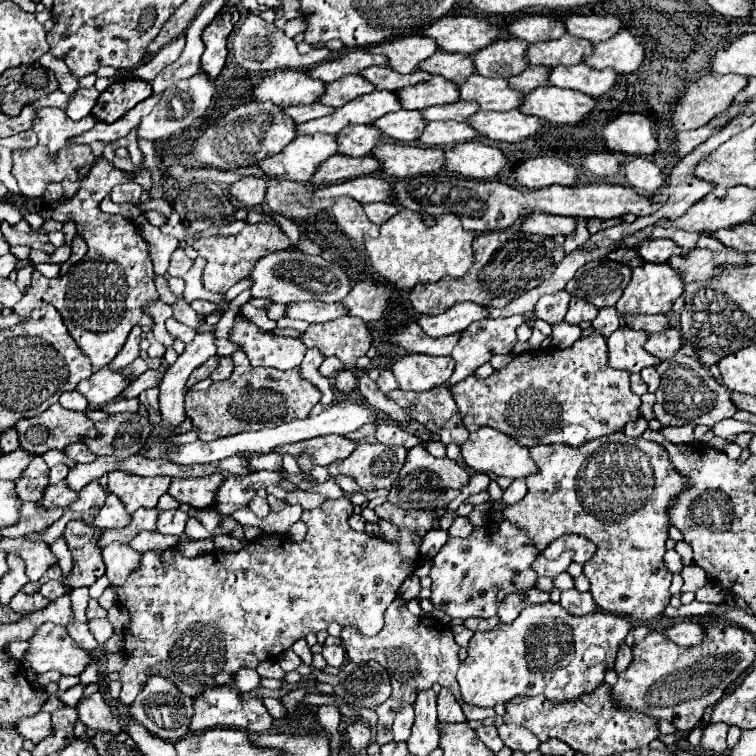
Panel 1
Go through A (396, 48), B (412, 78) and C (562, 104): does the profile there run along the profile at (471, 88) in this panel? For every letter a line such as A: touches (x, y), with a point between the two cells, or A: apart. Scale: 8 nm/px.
A: apart
B: apart
C: touches (522, 100)

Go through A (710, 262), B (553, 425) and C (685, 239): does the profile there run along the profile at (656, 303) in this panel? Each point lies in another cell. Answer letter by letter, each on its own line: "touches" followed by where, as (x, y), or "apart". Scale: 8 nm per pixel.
A: touches (677, 270)
B: apart
C: apart

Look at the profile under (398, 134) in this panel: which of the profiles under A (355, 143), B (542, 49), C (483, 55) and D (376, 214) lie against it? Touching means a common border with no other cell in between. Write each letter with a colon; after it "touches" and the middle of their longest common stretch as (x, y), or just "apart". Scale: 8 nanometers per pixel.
A: touches (379, 131)
B: apart
C: apart
D: apart

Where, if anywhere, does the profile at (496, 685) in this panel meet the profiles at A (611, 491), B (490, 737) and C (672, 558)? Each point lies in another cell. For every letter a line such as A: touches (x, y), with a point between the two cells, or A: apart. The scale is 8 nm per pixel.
A: touches (616, 614)
B: apart
C: apart

